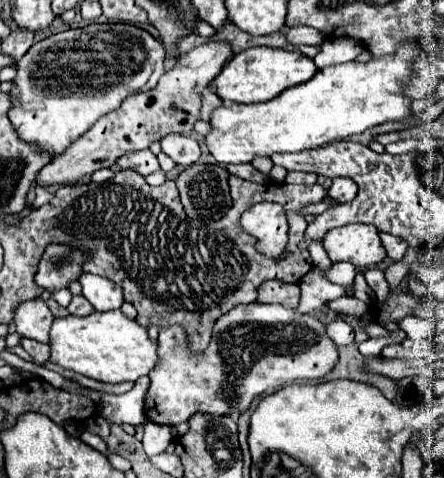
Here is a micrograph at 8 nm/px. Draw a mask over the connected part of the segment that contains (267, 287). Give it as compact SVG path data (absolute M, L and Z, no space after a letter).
M266 280L258 288L260 302L278 302L284 308L296 308L300 300L298 284L286 284L280 280Z

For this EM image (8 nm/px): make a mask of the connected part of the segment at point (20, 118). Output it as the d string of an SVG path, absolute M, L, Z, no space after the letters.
M90 24L54 34L36 42L20 60L8 116L22 140L60 154L124 98L154 88L166 72L164 60L162 44L134 24Z

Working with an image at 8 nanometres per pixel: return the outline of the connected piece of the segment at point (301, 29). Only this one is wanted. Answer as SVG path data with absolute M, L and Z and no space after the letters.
M294 26L286 30L286 38L288 42L292 42L294 46L302 46L302 44L322 44L324 42L324 34L318 32L316 28L308 28L308 26Z

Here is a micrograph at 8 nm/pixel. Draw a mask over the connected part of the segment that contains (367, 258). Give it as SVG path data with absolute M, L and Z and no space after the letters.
M346 224L324 234L324 250L332 262L346 260L356 268L378 264L386 252L372 224Z

